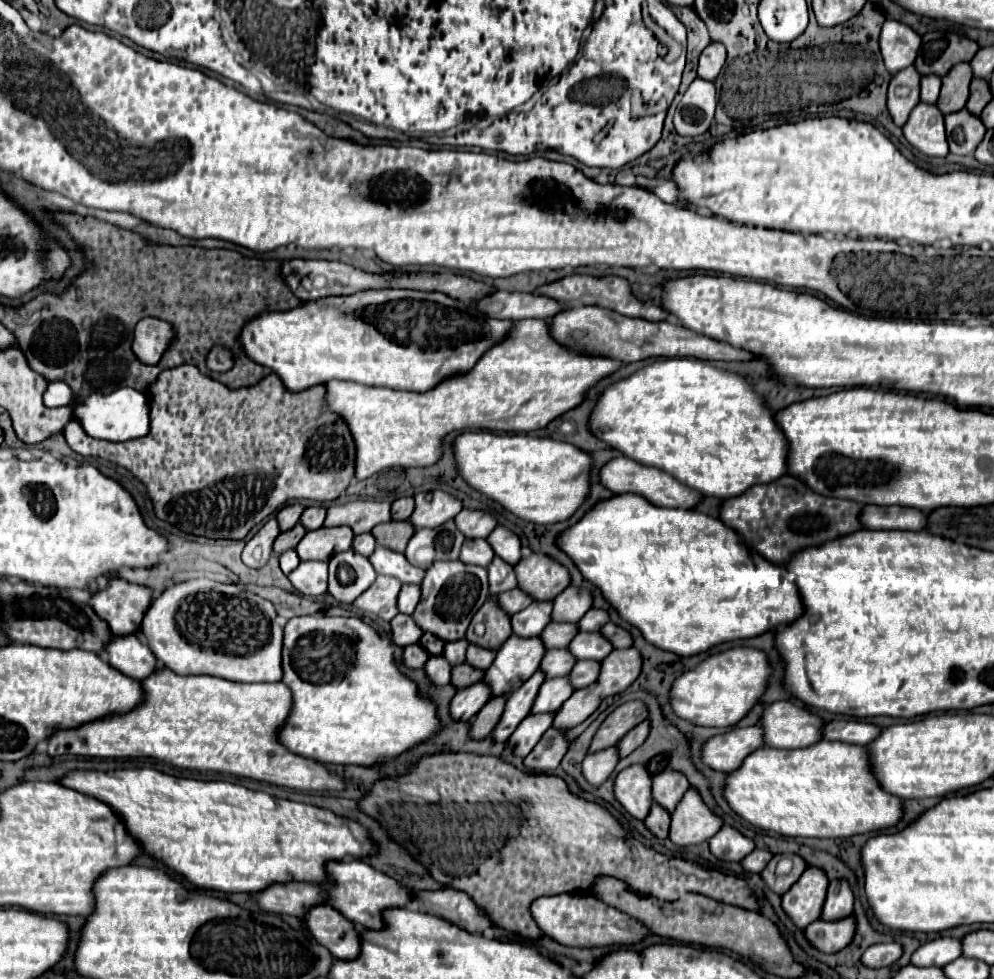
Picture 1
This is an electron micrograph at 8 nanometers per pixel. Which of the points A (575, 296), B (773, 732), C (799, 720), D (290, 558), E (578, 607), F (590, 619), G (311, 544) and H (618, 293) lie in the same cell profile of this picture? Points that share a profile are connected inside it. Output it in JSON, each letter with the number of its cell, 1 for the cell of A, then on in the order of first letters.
{"A":1,"B":2,"C":2,"D":3,"E":4,"F":5,"G":6,"H":1}

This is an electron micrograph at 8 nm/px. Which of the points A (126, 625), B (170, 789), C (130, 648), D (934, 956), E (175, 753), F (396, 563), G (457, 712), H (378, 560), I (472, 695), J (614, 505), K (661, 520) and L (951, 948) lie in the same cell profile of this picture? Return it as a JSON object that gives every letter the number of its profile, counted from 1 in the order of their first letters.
{"A":1,"B":2,"C":3,"D":4,"E":5,"F":6,"G":7,"H":6,"I":7,"J":8,"K":8,"L":4}

